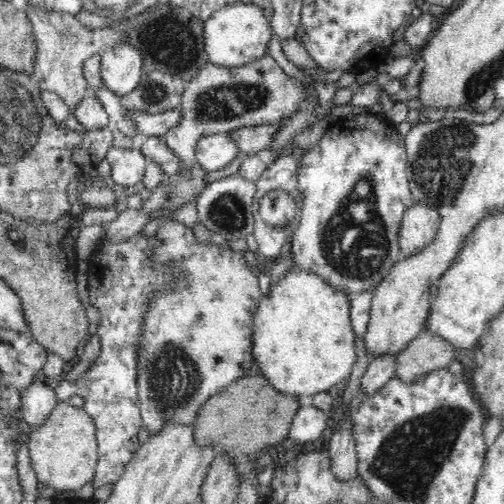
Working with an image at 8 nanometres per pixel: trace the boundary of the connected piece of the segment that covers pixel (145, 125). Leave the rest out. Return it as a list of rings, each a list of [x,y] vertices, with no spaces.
[[[182,107],[163,112],[162,114],[147,114],[141,110],[130,109],[133,120],[137,123],[137,134],[146,136],[166,135],[171,129],[182,123]]]

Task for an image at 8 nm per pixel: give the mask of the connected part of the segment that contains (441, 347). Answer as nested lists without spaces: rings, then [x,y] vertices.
[[[424,329],[412,342],[396,354],[395,376],[404,382],[414,382],[431,370],[448,367],[454,361],[454,345]]]

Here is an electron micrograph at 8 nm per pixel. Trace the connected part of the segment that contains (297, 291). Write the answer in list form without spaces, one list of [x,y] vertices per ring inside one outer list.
[[[292,268],[285,272],[284,278],[271,283],[269,293],[262,295],[252,326],[252,351],[259,372],[278,393],[300,397],[307,402],[318,392],[327,391],[334,384],[351,376],[356,364],[356,333],[350,318],[350,294],[346,289],[336,289],[318,274]]]

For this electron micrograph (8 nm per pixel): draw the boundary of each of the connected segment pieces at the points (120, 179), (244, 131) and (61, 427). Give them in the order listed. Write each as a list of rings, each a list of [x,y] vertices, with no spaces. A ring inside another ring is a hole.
[[[113,146],[107,152],[106,160],[111,166],[111,175],[116,185],[124,187],[127,191],[139,189],[144,170],[149,163],[140,149]]]
[[[285,119],[279,121],[276,125],[263,125],[260,127],[243,127],[236,131],[228,133],[230,137],[238,143],[238,149],[244,154],[256,155],[261,150],[270,146],[272,136],[278,131],[278,127],[285,124]]]
[[[70,400],[60,401],[44,424],[30,428],[27,446],[38,481],[51,490],[76,492],[94,479],[99,460],[96,425],[83,407],[72,406]]]

